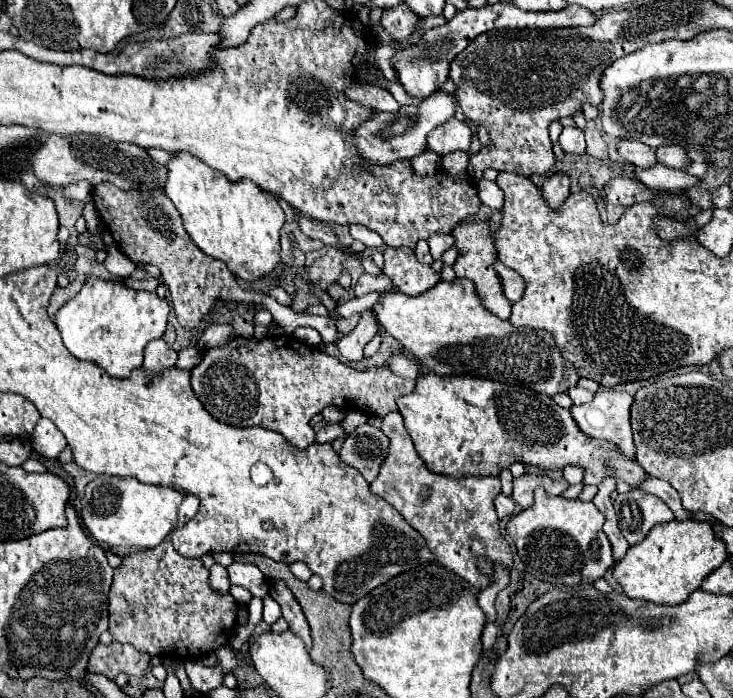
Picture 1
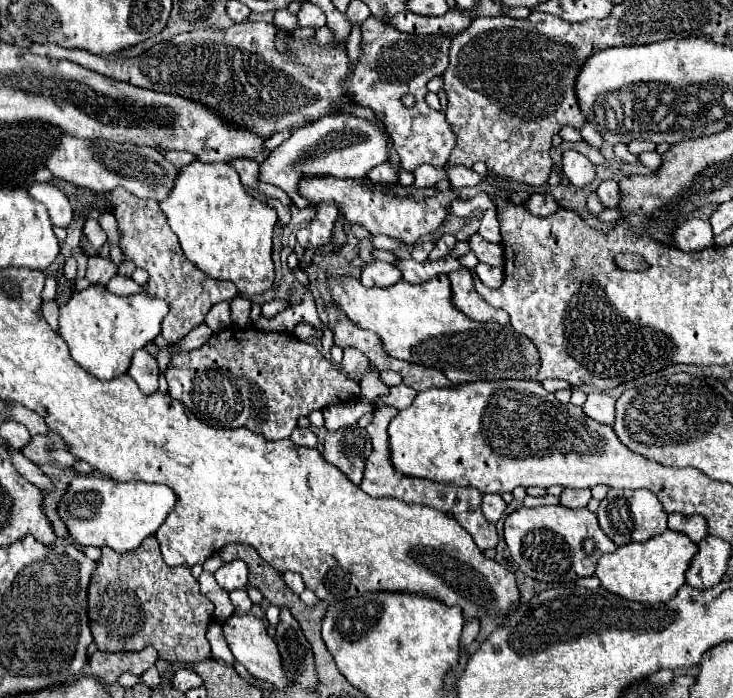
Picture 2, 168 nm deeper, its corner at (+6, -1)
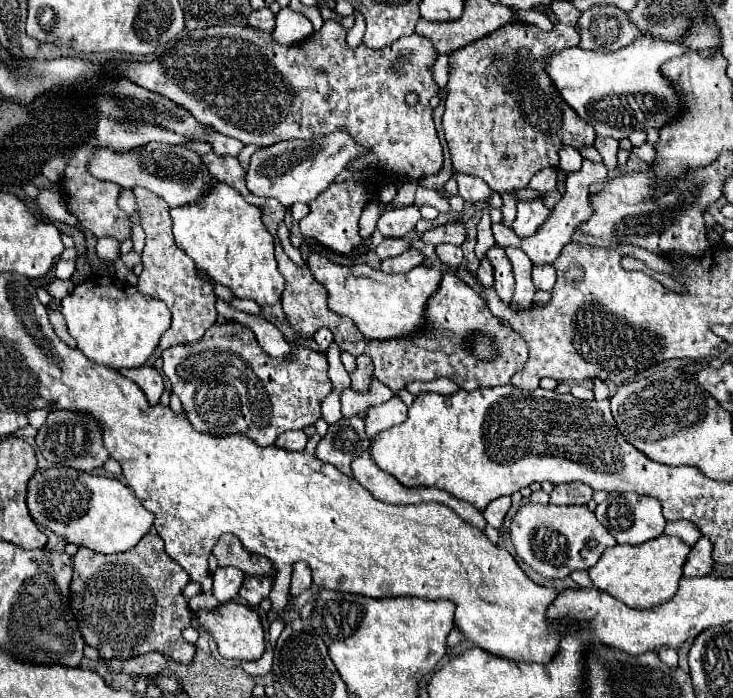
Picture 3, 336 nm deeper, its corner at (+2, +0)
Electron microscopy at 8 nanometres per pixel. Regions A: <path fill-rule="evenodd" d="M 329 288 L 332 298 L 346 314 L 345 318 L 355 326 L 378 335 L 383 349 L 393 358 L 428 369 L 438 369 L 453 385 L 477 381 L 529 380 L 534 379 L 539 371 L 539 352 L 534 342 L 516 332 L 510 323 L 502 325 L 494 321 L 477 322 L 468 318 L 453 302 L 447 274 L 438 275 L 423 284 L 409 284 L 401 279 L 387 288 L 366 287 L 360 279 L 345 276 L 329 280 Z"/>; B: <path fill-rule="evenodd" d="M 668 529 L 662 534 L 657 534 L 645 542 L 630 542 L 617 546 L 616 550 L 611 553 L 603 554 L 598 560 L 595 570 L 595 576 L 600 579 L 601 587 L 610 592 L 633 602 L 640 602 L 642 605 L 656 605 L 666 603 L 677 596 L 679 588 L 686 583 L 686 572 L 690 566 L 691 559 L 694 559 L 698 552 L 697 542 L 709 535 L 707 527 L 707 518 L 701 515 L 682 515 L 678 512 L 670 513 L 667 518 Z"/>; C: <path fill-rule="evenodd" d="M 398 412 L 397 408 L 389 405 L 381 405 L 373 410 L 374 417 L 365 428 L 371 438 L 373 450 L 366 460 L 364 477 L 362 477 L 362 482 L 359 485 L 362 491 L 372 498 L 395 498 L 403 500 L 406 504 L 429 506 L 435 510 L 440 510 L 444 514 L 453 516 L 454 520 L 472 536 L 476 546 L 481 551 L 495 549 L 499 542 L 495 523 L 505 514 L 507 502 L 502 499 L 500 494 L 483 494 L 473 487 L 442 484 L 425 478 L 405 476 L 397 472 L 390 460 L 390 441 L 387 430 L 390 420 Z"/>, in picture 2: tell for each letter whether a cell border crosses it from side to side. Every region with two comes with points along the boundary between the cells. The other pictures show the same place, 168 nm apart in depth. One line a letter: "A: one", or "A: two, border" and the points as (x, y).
A: one
B: two, border (668, 529), (681, 531), (696, 543)
C: two, border (483, 494), (480, 503), (481, 512), (489, 521), (494, 523)

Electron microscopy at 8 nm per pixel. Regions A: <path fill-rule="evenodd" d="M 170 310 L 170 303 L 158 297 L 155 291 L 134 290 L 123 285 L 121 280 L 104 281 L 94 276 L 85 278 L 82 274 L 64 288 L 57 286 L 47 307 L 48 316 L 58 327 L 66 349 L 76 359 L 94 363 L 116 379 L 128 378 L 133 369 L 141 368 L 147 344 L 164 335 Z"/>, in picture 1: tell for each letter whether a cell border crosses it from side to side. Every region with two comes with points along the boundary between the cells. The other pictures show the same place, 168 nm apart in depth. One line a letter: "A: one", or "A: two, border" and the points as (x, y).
A: two, border (85, 278), (76, 294), (56, 312), (53, 320)

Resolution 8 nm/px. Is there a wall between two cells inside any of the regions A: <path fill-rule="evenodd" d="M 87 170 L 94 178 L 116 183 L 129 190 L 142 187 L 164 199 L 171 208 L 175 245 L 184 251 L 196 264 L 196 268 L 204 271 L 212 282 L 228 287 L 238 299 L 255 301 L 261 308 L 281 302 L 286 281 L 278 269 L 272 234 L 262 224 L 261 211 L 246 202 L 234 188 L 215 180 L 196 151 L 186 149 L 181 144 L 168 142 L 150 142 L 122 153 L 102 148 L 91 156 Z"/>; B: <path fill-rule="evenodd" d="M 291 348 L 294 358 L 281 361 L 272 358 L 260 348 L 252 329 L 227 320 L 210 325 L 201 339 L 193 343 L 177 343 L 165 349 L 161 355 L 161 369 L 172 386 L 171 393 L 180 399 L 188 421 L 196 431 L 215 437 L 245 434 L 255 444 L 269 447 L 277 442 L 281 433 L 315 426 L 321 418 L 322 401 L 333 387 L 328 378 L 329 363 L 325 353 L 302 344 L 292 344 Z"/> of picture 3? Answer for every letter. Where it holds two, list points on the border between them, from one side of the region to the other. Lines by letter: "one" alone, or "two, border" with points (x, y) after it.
A: two, border (215, 180), (208, 192), (196, 202), (171, 208)
B: one

